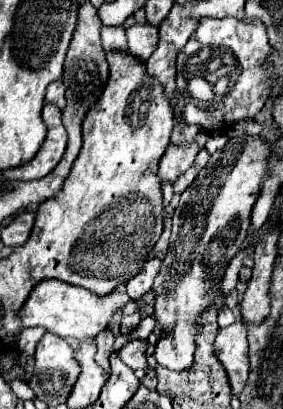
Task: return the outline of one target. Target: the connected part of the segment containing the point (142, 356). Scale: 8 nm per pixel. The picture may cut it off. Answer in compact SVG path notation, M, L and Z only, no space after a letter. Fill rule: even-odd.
M129 341L121 347L119 355L131 369L147 369L147 341Z

